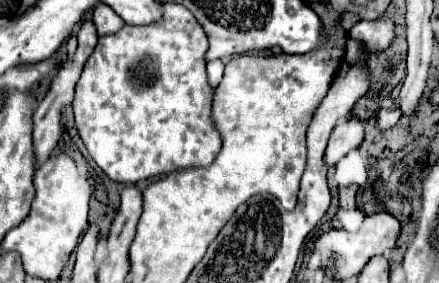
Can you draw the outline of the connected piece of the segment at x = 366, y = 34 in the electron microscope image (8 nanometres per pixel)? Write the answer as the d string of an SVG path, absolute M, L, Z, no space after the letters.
M388 17L378 21L360 21L350 29L350 37L360 41L368 55L378 55L394 41L394 21Z

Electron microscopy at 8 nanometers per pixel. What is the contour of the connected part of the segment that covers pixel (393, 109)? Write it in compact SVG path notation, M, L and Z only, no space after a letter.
M392 103L388 107L382 107L380 113L378 113L378 127L380 129L390 129L398 123L400 117L402 117L402 109L396 103Z

